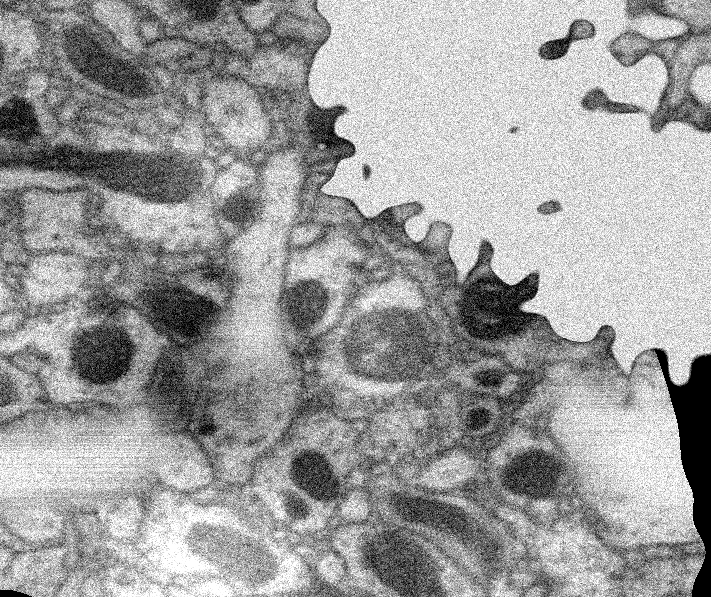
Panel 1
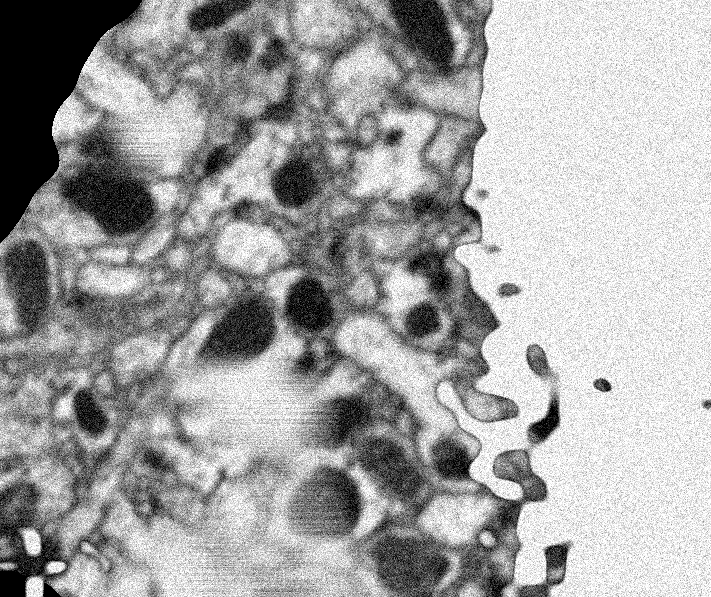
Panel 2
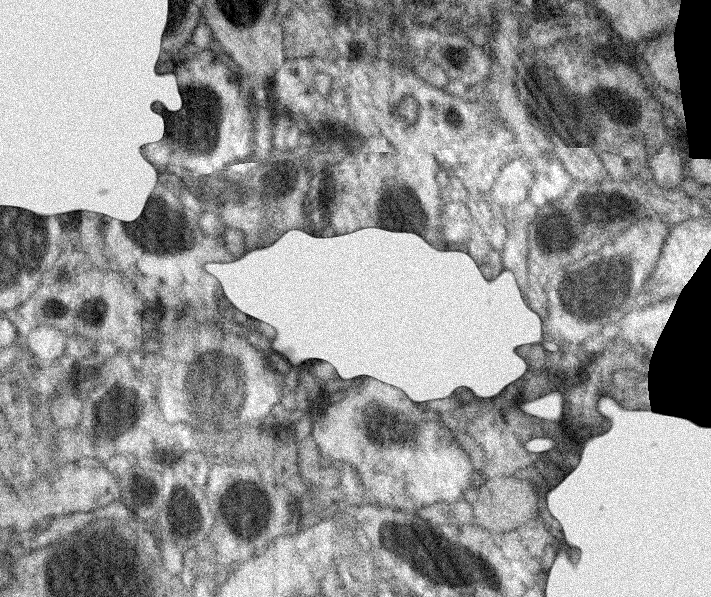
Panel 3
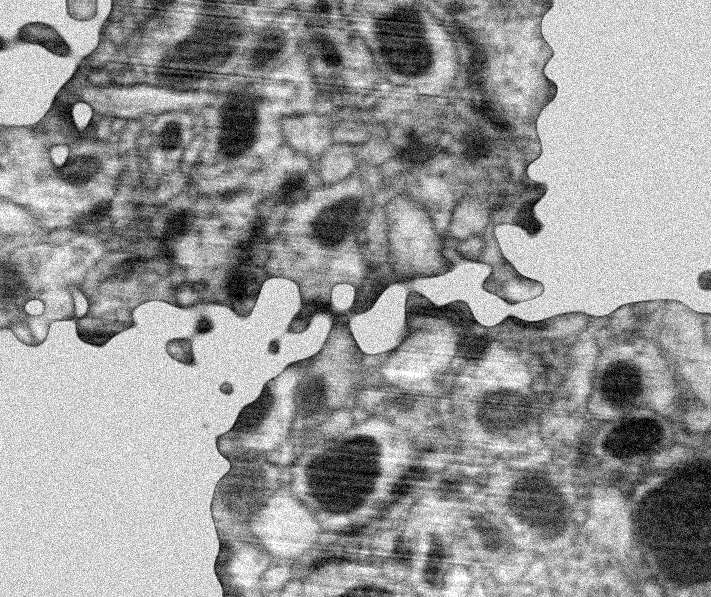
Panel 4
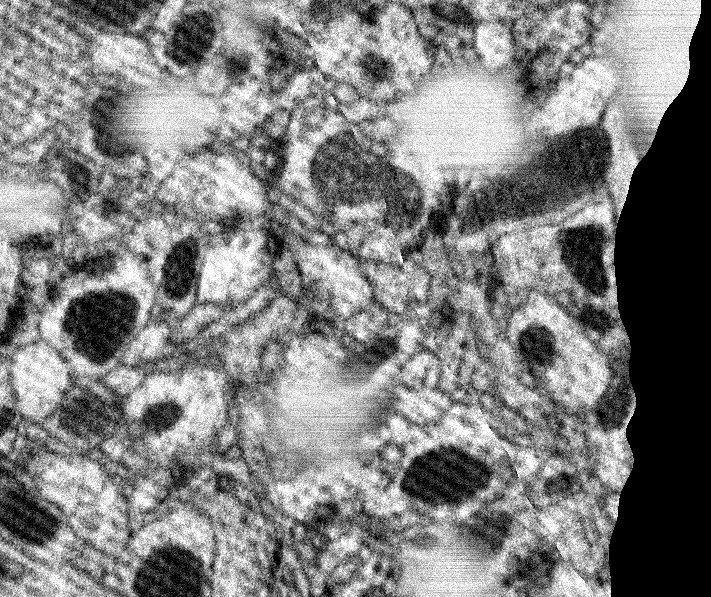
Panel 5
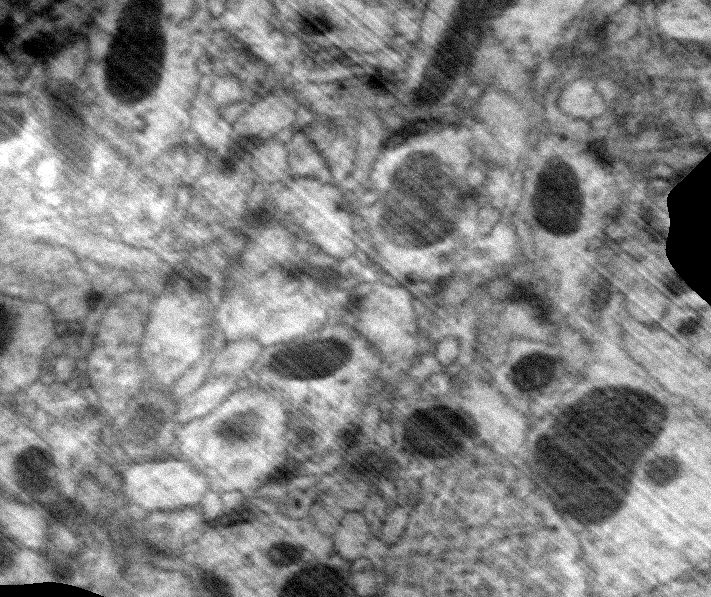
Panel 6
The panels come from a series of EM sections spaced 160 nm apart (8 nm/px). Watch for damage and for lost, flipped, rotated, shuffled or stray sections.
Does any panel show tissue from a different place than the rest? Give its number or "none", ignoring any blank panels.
none

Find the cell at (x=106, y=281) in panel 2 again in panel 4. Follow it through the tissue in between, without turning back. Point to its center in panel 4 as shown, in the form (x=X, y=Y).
(x=312, y=135)

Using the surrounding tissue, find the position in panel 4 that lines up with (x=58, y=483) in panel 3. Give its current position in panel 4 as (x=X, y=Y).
(x=606, y=572)

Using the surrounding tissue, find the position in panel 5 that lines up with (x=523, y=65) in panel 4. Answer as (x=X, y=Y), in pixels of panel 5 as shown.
(x=549, y=244)

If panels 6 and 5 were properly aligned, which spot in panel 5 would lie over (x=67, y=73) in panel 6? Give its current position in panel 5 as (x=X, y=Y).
(x=439, y=538)

